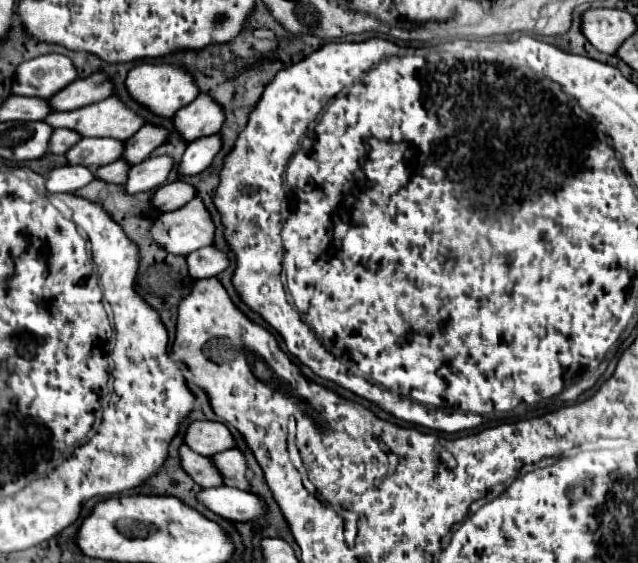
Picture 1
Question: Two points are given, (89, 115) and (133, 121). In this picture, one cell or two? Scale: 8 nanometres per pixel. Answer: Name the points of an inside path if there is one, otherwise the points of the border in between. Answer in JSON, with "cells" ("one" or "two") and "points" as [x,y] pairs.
{"cells":"one","points":[[126,123]]}

